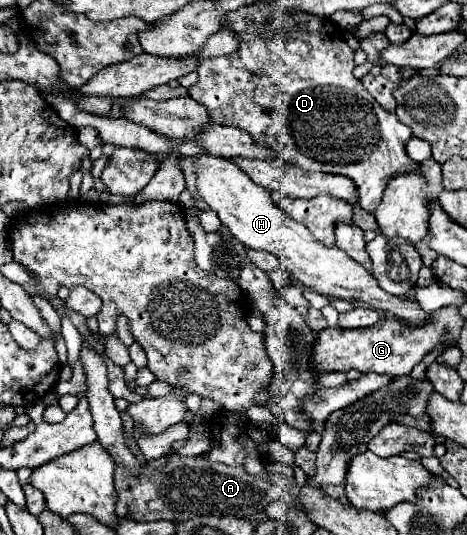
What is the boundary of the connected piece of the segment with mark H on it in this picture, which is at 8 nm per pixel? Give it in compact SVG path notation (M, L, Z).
M198 153L194 159L194 173L196 173L196 187L202 201L218 213L222 225L246 247L250 249L264 249L278 257L278 261L290 271L294 279L312 287L318 293L340 297L340 299L356 299L364 301L366 305L384 311L386 315L400 317L410 325L420 325L428 319L428 313L420 309L418 303L412 303L404 297L392 297L384 293L376 279L356 261L352 261L344 251L338 247L326 247L308 233L304 225L294 221L292 217L284 215L282 209L272 201L270 191L256 185L240 167L226 157Z

